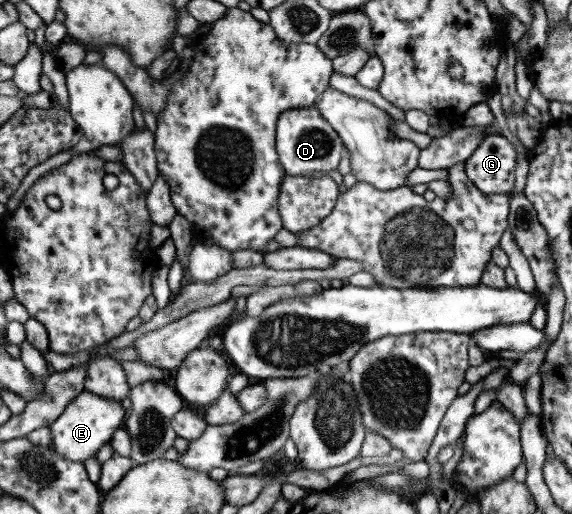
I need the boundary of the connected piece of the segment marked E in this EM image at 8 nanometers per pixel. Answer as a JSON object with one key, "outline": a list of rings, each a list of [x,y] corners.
{"outline":[[[85,389],[73,402],[65,409],[65,412],[50,426],[52,434],[52,449],[67,460],[74,460],[75,462],[85,462],[92,456],[97,454],[99,448],[103,448],[110,438],[113,436],[115,430],[121,428],[119,424],[123,422],[123,408],[121,404],[117,404],[113,398],[103,398],[101,394],[95,394],[94,391]]]}

